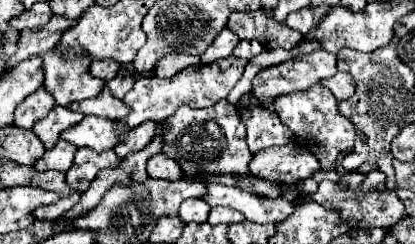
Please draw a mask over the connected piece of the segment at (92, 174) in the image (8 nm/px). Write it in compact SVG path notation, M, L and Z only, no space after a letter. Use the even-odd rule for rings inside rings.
M78 148L74 166L66 172L66 184L80 194L88 190L90 182L96 178L96 174L104 168L116 168L120 164L120 158L114 150L106 152L94 152L90 148Z

